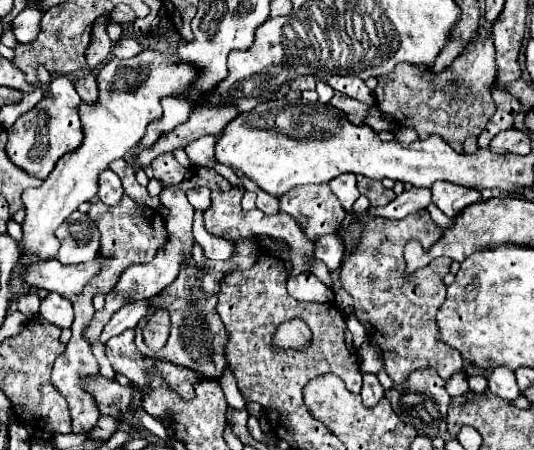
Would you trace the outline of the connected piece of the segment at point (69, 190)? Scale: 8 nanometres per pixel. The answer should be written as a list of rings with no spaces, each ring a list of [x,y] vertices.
[[[150,50],[134,56],[132,60],[114,58],[104,66],[98,76],[98,104],[80,104],[78,108],[84,126],[82,146],[62,156],[42,186],[34,190],[24,190],[22,194],[26,206],[26,222],[22,224],[22,246],[26,248],[26,254],[22,256],[24,264],[48,260],[52,254],[58,253],[60,242],[58,238],[54,238],[54,230],[66,220],[66,216],[78,210],[82,202],[88,202],[92,196],[96,196],[98,174],[106,170],[112,160],[124,158],[138,144],[138,140],[146,132],[146,126],[162,116],[160,98],[188,90],[196,76],[198,70],[194,66],[170,62],[164,54]]]

